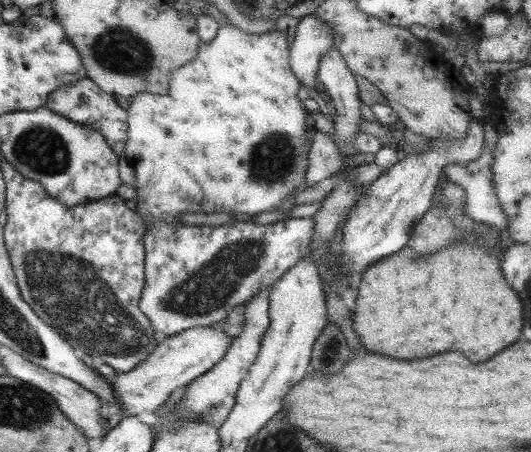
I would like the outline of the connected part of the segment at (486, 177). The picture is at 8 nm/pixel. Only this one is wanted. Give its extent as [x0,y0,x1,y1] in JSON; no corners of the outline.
[443,122,507,227]

